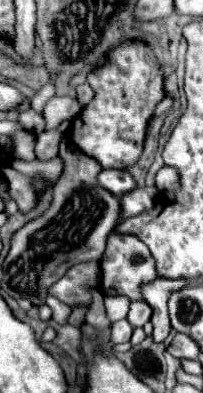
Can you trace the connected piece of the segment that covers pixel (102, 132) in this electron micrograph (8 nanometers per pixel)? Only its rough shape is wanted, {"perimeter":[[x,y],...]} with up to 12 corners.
{"perimeter":[[125,42],[89,72],[67,140],[129,168],[165,98],[159,60]]}

